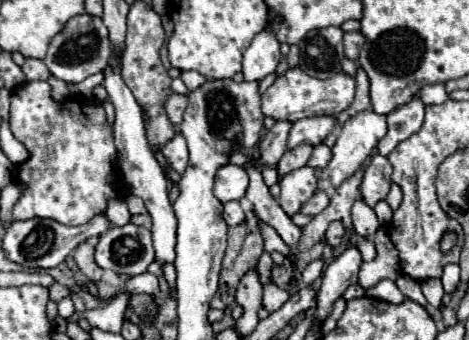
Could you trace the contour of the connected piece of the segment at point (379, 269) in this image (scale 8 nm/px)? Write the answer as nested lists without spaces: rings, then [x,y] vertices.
[[[380,227],[372,235],[372,241],[376,243],[378,255],[376,255],[374,261],[362,263],[358,273],[358,285],[364,287],[364,289],[372,289],[382,279],[396,281],[396,277],[400,275],[400,271],[398,271],[398,251],[394,251],[394,247],[390,247],[390,237],[386,235],[386,229]]]

